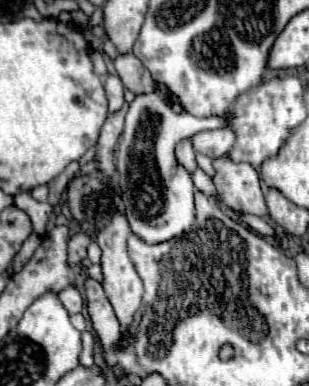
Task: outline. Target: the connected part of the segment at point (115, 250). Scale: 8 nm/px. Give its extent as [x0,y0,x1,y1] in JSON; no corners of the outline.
[96,213,144,329]

